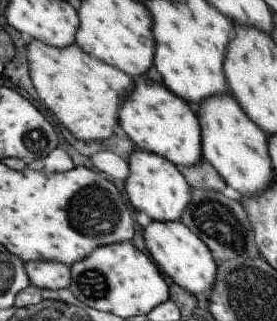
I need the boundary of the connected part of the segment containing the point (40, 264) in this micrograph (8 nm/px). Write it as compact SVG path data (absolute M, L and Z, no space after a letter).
M39 260L25 263L32 286L57 291L71 285L70 267L54 261Z

